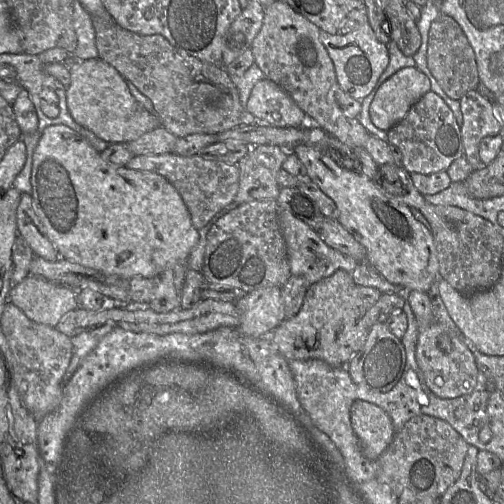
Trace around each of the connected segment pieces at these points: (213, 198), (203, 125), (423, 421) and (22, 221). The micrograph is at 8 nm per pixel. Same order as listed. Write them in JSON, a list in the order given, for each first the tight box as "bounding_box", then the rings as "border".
[{"bounding_box":[126,153,239,230],"border":[[[175,153],[134,156],[126,165],[138,171],[151,171],[163,176],[175,187],[187,206],[193,226],[200,230],[222,209],[234,202],[239,189],[237,164],[204,159],[198,154],[180,156]]]},{"bounding_box":[91,16,256,137],"border":[[[91,16],[98,58],[113,66],[153,104],[161,126],[176,137],[191,134],[219,134],[234,127],[254,124],[256,118],[241,104],[239,93],[224,67],[190,56],[172,46],[162,35],[140,35],[119,26],[113,19]]]},{"bounding_box":[376,415,468,499],"border":[[[429,415],[415,416],[396,433],[390,446],[376,460],[376,479],[388,485],[398,497],[404,490],[411,490],[440,499],[459,478],[468,446],[448,422]]]},{"bounding_box":[16,194,61,261],"border":[[[21,194],[16,219],[18,235],[27,242],[35,257],[48,261],[61,259],[58,251],[43,232],[41,222],[33,210],[30,194]]]}]

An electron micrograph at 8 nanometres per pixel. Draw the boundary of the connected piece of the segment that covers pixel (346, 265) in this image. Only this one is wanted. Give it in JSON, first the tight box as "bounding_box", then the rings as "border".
{"bounding_box":[278,206,362,285],"border":[[[278,206],[278,218],[282,235],[286,244],[291,275],[303,277],[310,285],[333,275],[338,270],[352,273],[362,263],[341,254],[329,247],[318,235],[290,212]]]}

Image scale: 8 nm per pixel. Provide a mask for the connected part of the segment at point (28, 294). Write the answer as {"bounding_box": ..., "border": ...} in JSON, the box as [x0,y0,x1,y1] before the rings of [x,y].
{"bounding_box":[8,275,79,327],"border":[[[29,275],[11,289],[8,303],[18,307],[33,322],[55,327],[64,315],[79,307],[77,291]]]}

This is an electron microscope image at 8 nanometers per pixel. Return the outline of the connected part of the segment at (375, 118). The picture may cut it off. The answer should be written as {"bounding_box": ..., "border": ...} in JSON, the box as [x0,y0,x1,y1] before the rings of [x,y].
{"bounding_box":[370,67,430,131],"border":[[[417,67],[398,70],[381,84],[370,104],[372,123],[380,130],[388,131],[430,90],[428,77]]]}

